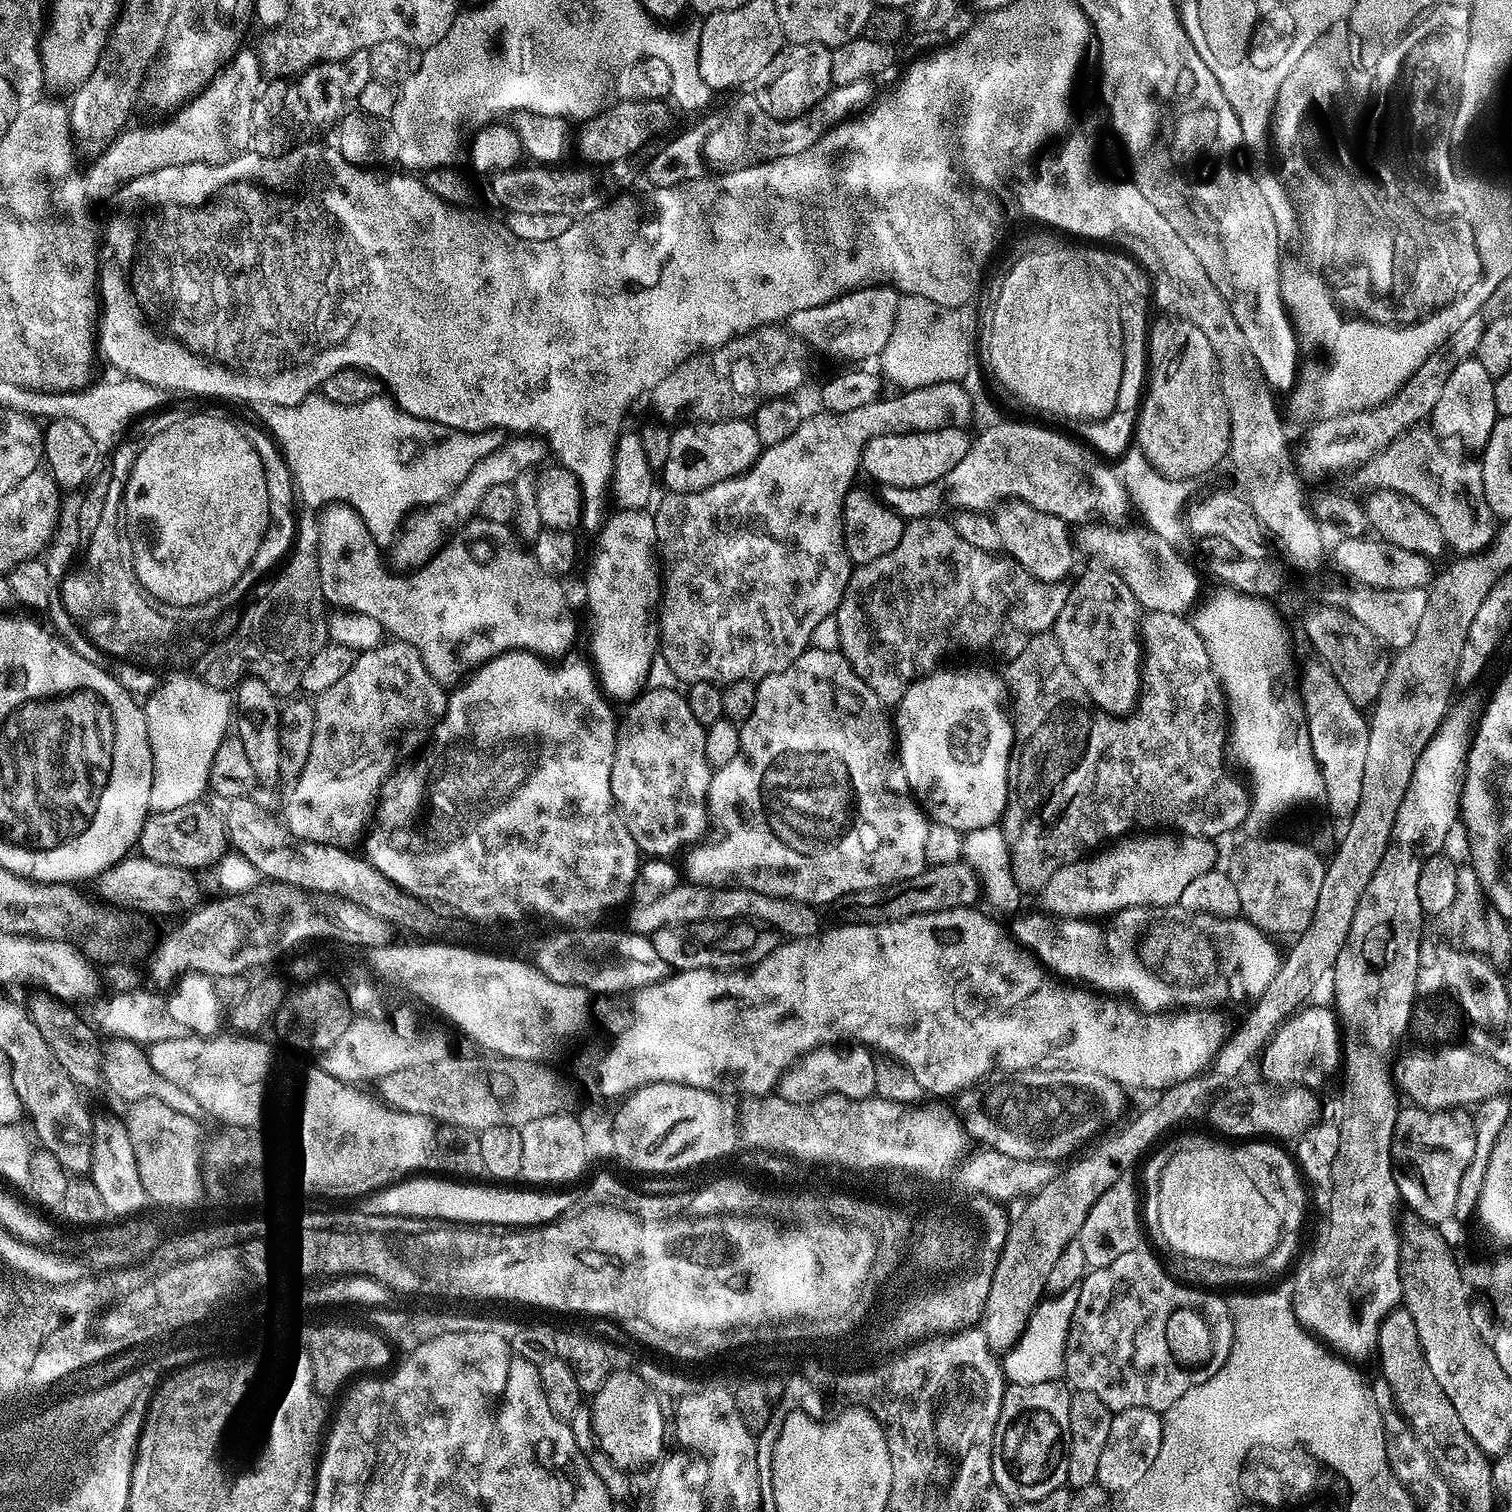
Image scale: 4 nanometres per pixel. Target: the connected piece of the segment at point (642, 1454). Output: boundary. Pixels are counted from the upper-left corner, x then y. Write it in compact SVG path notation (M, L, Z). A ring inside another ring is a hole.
M635 1370L612 1371L606 1382L602 1382L602 1390L595 1392L591 1400L592 1431L596 1434L597 1445L617 1468L644 1468L647 1464L655 1465L661 1459L665 1451L662 1400Z

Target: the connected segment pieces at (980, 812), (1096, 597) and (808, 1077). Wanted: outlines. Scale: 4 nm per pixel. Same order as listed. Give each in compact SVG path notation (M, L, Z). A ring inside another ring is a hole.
M952 668L949 672L933 670L919 678L905 688L900 703L894 708L894 735L898 745L898 759L902 770L906 774L906 782L910 786L912 795L916 797L917 804L924 810L924 815L933 824L953 827L954 830L966 833L982 830L986 826L996 824L1003 817L1004 807L1008 801L1008 756L1012 753L1012 726L1013 717L1006 707L1006 685L999 675L987 672L984 668Z
M1097 566L1098 568L1088 568L1076 580L1076 585L1068 592L1068 597L1062 600L1060 604L1060 613L1054 625L1054 635L1058 646L1062 650L1062 658L1066 658L1066 666L1070 666L1072 676L1078 678L1080 689L1084 691L1084 695L1092 701L1093 705L1099 711L1106 712L1112 718L1120 718L1125 714L1131 713L1137 707L1138 697L1140 695L1140 683L1142 681L1142 635L1140 633L1140 625L1142 621L1142 609L1138 601L1134 598L1134 594L1130 594L1130 586L1126 586L1126 582L1122 582L1122 578L1116 573L1115 569L1109 566Z
M836 1046L815 1048L813 1052L801 1057L791 1070L785 1075L778 1085L778 1095L783 1100L789 1100L795 1104L813 1104L824 1096L845 1096L850 1100L867 1100L876 1090L876 1065L872 1060L873 1053L863 1046L849 1047L849 1052L840 1053L841 1049Z

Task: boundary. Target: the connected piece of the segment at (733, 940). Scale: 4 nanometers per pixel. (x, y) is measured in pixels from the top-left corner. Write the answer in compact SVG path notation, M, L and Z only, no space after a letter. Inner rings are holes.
M729 922L726 924L687 924L677 928L663 928L652 933L650 937L654 950L662 957L662 962L668 964L672 970L698 970L708 968L711 970L747 970L752 965L762 962L766 954L776 949L778 943L777 933L767 926L757 926L752 922Z

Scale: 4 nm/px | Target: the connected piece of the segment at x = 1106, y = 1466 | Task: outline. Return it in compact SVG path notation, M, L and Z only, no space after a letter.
M1135 1408L1125 1412L1117 1412L1110 1422L1110 1436L1106 1438L1106 1446L1102 1450L1098 1462L1096 1483L1109 1494L1129 1492L1142 1478L1150 1466L1154 1466L1154 1458L1158 1458L1158 1446L1162 1446L1163 1419L1155 1412L1147 1412L1145 1408Z

